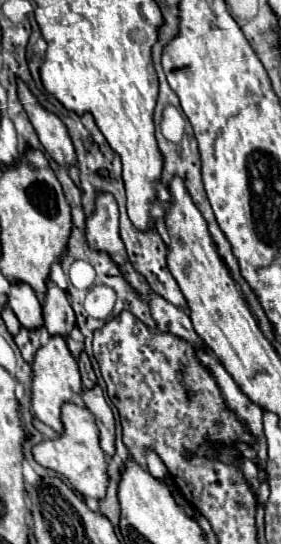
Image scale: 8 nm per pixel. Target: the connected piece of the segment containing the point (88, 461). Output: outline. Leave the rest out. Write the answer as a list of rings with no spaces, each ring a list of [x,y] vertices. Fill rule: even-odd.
[[[65,404],[63,406],[63,424],[65,432],[57,440],[45,440],[39,446],[33,448],[35,460],[59,476],[63,476],[75,492],[79,492],[83,498],[103,500],[107,494],[107,458],[105,452],[99,446],[99,430],[95,424],[93,414],[87,408],[79,408],[77,404]]]

